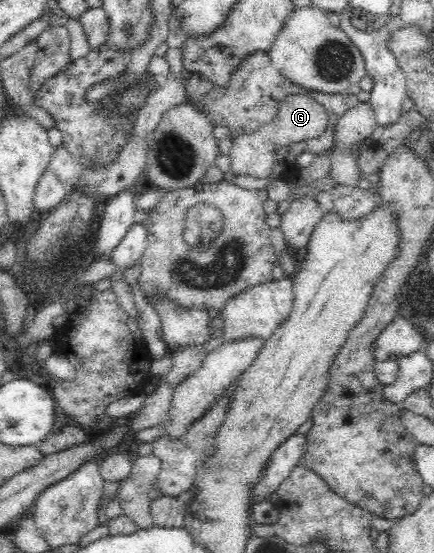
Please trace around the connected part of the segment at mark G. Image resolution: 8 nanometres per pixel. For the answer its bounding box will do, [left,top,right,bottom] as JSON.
[230,93,328,180]

